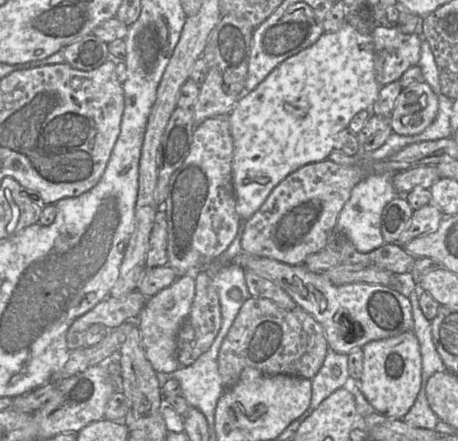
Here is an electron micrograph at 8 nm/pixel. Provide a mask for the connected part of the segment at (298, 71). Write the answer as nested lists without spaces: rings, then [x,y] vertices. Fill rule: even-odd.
[[[344,21],[338,31],[324,32],[314,44],[281,62],[254,90],[245,92],[241,95],[237,104],[228,115],[230,131],[234,143],[232,181],[236,197],[236,211],[240,216],[241,221],[246,222],[255,212],[257,212],[274,187],[289,174],[307,164],[326,160],[334,150],[336,135],[341,130],[348,128],[351,119],[358,112],[371,109],[378,99],[381,87],[382,85],[380,85],[375,78],[374,44],[371,35],[358,32],[354,27]]]

